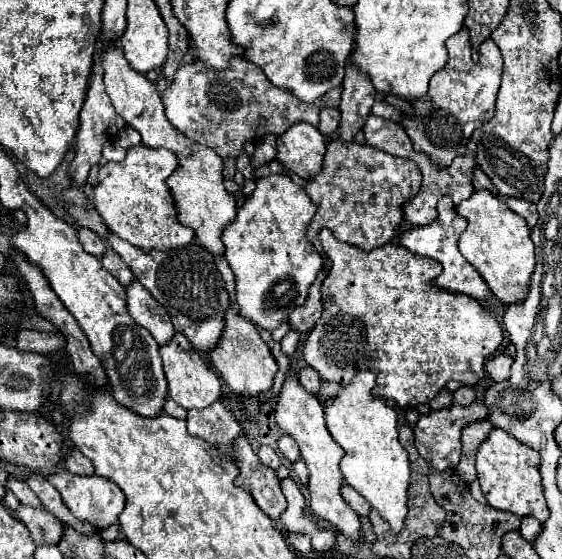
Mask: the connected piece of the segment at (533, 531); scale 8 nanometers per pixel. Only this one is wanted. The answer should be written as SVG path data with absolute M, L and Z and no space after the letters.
M521 518L521 528L519 528L521 536L527 540L527 542L535 542L535 538L539 536L541 532L541 522L535 520L535 518Z

